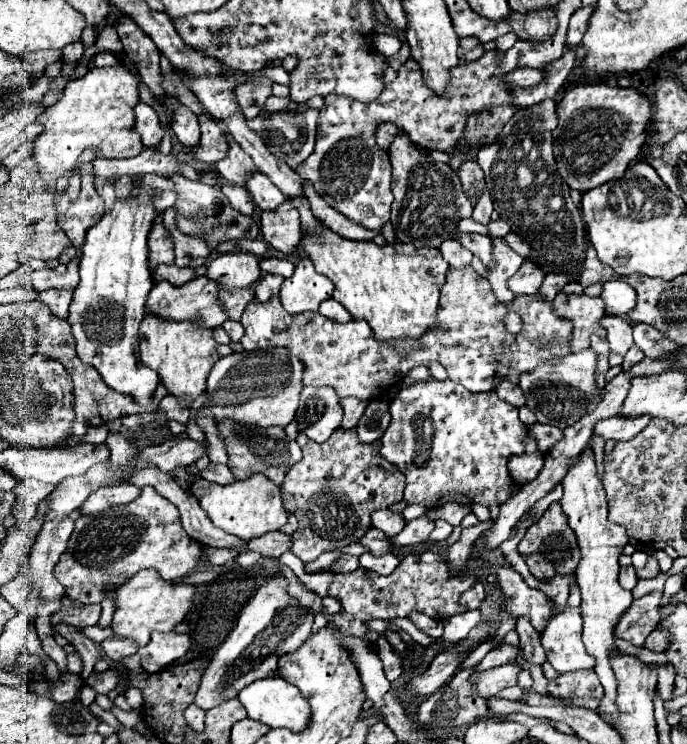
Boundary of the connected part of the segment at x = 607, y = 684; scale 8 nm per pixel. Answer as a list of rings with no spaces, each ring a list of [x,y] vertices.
[[[584,449],[578,465],[574,465],[574,469],[568,469],[566,477],[562,479],[562,487],[564,487],[564,497],[562,497],[560,505],[568,517],[568,525],[576,531],[580,553],[582,553],[582,559],[580,559],[576,573],[574,573],[580,593],[582,593],[582,605],[580,605],[582,621],[584,621],[582,639],[584,639],[588,653],[596,659],[594,671],[600,677],[600,683],[604,687],[604,697],[602,697],[600,705],[596,707],[596,711],[606,723],[614,725],[614,721],[620,715],[616,709],[616,677],[610,667],[610,659],[618,651],[614,629],[616,629],[616,623],[620,621],[620,617],[624,615],[624,611],[634,601],[632,593],[622,589],[618,583],[618,571],[620,571],[618,557],[620,557],[624,545],[628,543],[628,535],[622,525],[608,521],[606,493],[604,493],[602,481],[596,475],[594,453],[590,449]]]

